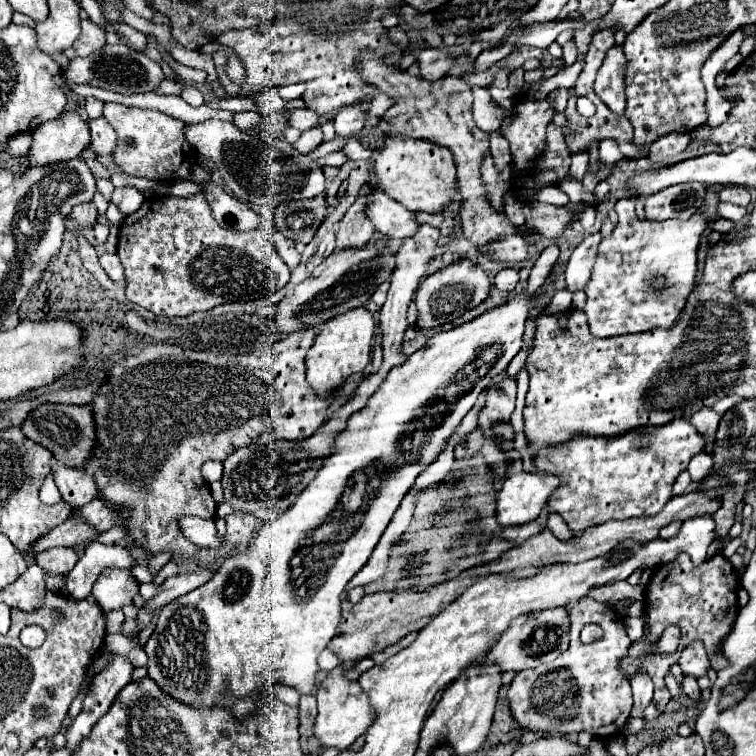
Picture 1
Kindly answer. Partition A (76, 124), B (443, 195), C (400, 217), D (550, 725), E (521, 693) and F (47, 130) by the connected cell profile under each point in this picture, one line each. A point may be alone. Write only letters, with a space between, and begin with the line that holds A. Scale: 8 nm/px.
A F
B
C
D E

